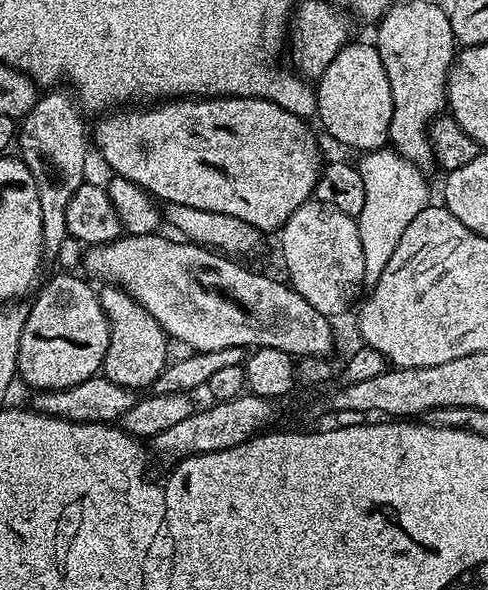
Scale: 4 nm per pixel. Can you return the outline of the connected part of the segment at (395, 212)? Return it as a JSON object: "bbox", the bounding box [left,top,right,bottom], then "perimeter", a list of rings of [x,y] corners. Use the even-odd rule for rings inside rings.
{"bbox":[357,149,430,288],"perimeter":[[[382,149],[364,152],[358,160],[357,168],[365,186],[365,202],[361,215],[357,218],[363,248],[364,279],[366,288],[377,284],[386,263],[392,258],[405,228],[430,204],[429,187],[420,166],[406,160],[395,150]]]}

